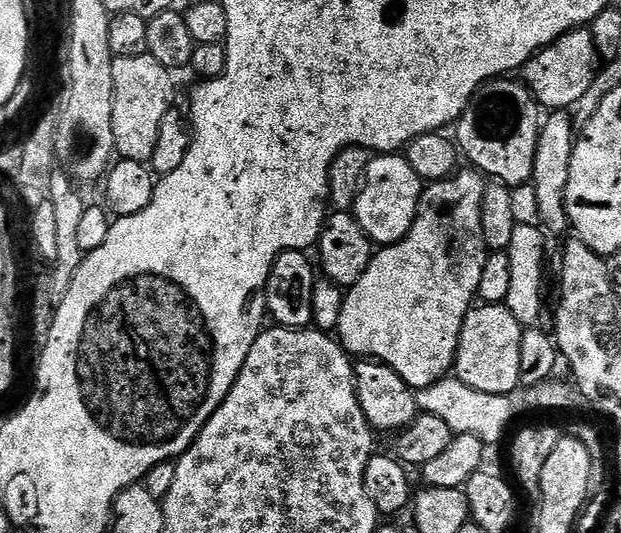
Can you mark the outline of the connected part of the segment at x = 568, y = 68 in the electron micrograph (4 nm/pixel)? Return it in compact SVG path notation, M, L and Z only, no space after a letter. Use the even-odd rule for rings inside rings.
M583 26L540 49L520 70L520 79L543 109L570 110L584 94L588 94L588 86L592 86L599 64L600 57L592 42L592 34L589 27Z

